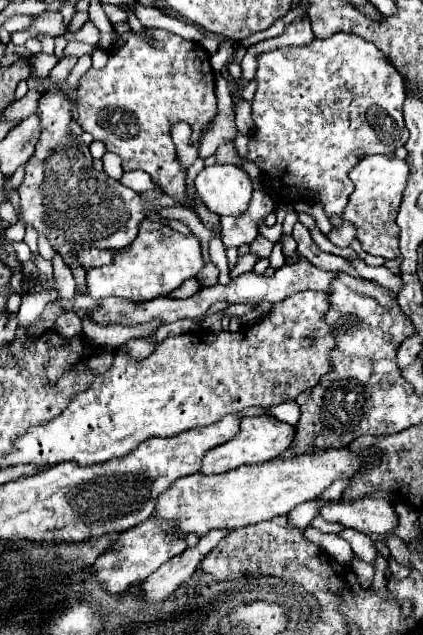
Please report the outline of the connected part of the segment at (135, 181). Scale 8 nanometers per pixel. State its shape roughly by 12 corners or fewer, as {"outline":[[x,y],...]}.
{"outline":[[142,170],[124,172],[119,181],[138,193],[160,188]]}

